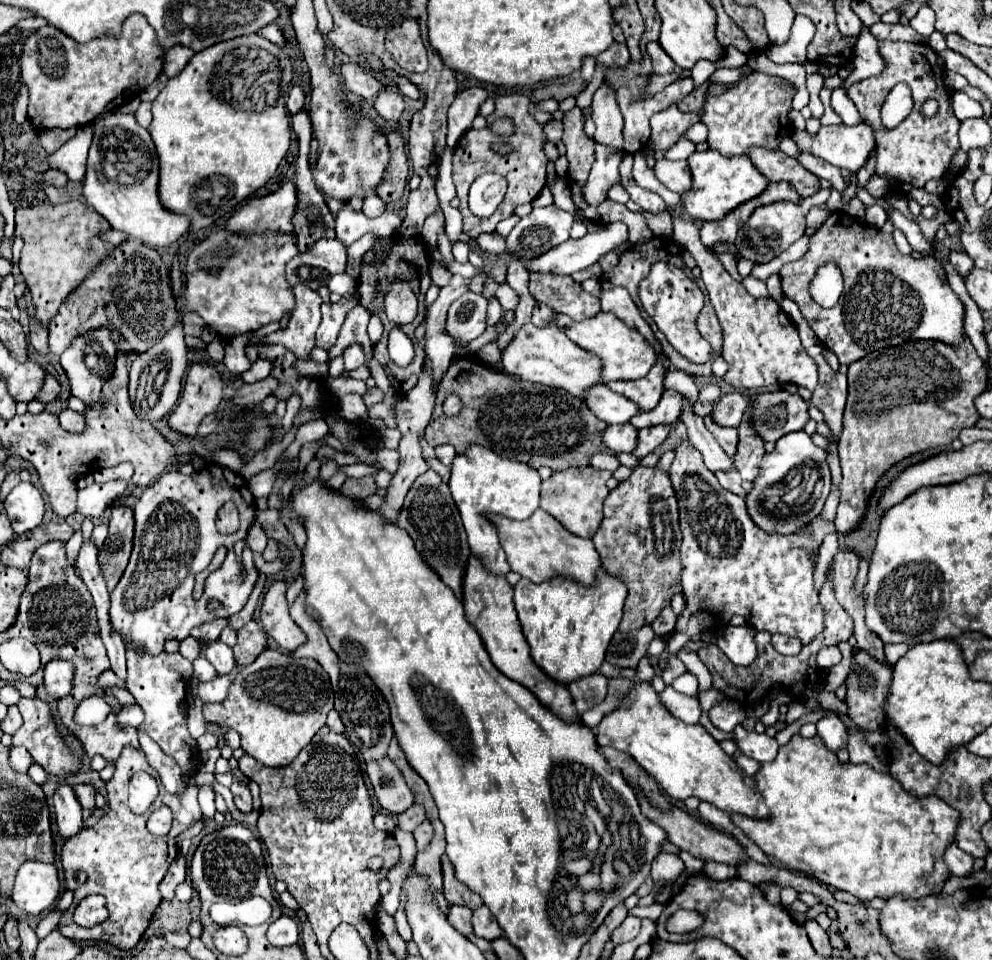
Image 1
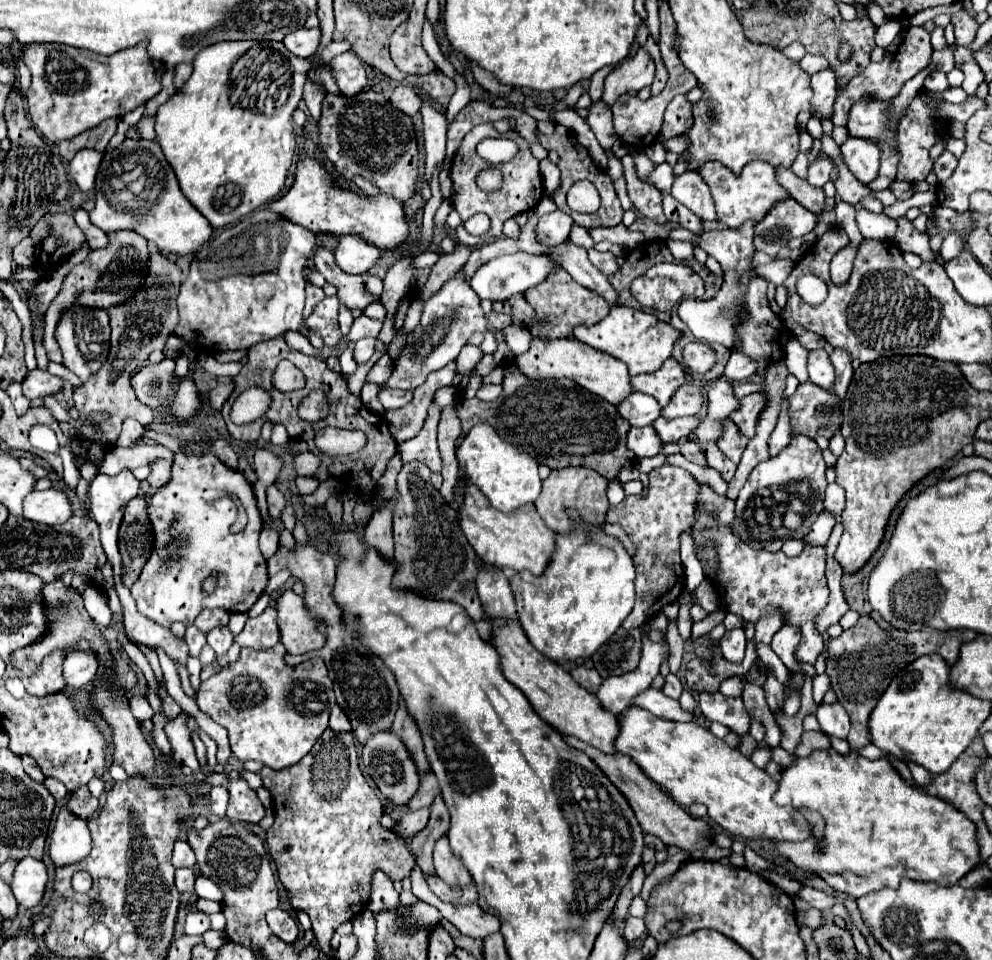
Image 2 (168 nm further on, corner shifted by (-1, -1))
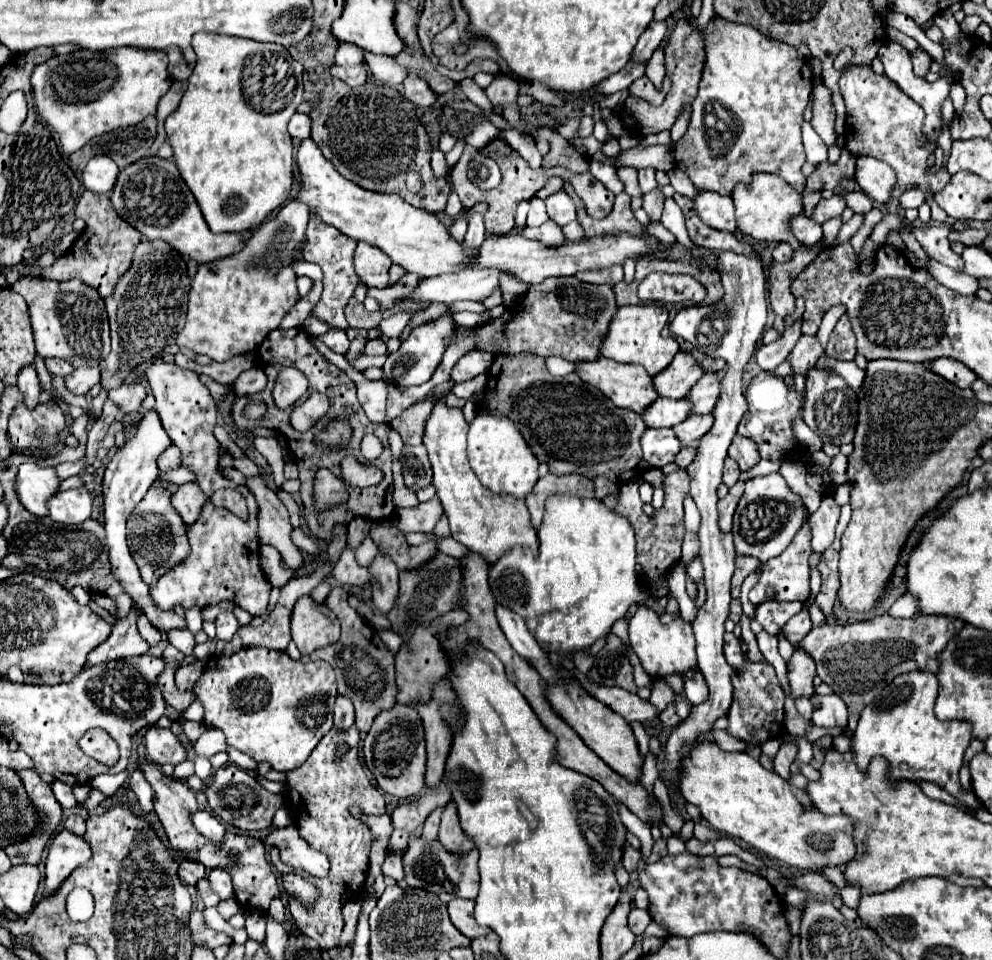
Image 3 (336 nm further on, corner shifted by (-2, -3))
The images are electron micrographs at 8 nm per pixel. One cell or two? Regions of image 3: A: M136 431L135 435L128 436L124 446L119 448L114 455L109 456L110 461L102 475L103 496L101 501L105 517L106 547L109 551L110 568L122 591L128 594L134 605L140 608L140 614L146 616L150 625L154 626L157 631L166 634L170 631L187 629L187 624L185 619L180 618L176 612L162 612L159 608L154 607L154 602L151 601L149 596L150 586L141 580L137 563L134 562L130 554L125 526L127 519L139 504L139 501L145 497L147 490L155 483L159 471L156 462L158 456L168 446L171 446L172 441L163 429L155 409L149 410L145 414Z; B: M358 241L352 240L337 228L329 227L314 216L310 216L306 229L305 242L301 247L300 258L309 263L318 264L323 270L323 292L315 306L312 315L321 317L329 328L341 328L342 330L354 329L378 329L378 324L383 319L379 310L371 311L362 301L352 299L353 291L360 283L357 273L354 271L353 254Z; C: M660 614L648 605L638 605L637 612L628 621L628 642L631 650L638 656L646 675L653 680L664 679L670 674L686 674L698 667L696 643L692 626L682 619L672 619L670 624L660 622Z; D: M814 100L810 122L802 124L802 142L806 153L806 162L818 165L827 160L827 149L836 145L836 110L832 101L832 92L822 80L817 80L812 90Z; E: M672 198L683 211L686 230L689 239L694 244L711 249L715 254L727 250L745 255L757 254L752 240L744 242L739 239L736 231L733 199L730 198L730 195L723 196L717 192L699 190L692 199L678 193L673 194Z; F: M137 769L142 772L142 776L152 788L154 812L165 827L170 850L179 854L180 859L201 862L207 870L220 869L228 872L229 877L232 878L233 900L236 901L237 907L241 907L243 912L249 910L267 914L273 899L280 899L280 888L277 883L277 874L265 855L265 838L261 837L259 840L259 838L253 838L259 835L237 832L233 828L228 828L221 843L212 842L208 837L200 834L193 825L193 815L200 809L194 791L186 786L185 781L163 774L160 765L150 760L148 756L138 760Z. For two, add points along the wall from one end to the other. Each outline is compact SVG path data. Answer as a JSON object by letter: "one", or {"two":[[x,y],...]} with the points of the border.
{"A":"one","B":{"two":[[352,299],[344,308],[344,316],[350,329]]},"C":"one","D":{"two":[[810,122],[812,129],[828,146]]},"E":{"two":[[692,199],[693,211],[705,224],[715,229],[736,233]]},"F":"one"}

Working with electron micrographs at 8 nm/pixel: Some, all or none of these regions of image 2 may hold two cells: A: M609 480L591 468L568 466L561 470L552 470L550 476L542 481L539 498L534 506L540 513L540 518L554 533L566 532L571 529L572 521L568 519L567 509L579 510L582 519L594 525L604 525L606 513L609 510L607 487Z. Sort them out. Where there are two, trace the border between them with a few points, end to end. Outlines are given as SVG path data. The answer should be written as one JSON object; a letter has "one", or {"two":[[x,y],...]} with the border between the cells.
{"A":"one"}

